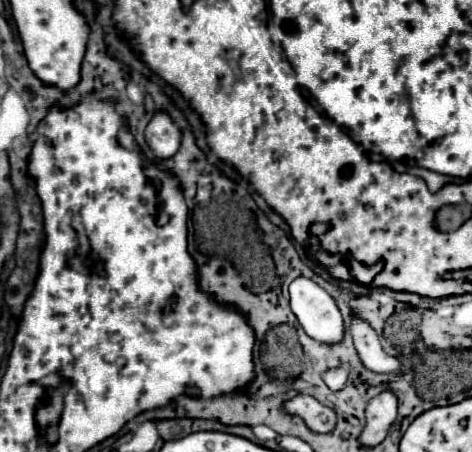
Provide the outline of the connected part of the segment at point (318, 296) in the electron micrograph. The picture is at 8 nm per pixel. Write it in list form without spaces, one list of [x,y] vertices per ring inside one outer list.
[[[295,278],[289,286],[291,310],[295,312],[303,330],[327,344],[341,342],[343,338],[343,318],[335,300],[313,280]]]

